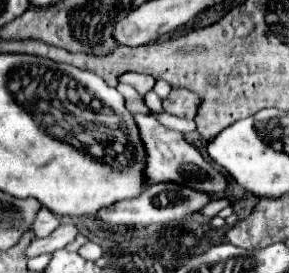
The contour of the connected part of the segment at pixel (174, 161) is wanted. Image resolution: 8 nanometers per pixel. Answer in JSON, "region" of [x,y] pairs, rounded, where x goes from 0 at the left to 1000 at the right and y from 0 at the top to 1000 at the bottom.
{"region":[[[467,425],[467,447],[488,476],[488,505],[502,520],[509,542],[509,615],[502,615],[502,645],[516,652],[516,674],[543,674],[543,667],[571,667],[571,659],[599,659],[612,674],[654,674],[682,696],[709,696],[709,703],[772,703],[785,681],[779,645],[765,645],[716,586],[668,586],[668,535],[637,509],[633,491],[571,469],[564,454],[543,447],[536,425]]]}

